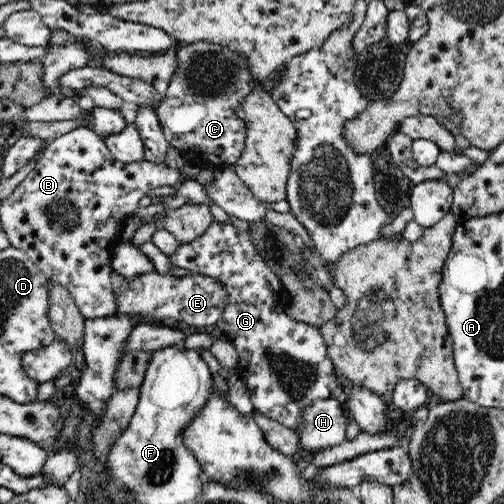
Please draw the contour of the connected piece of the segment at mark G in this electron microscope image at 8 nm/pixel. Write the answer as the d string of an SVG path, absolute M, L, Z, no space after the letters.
M215 221L202 236L198 236L194 242L180 244L178 252L168 257L176 267L216 277L225 284L230 294L230 302L214 327L222 329L226 338L234 343L238 350L236 371L250 391L250 398L256 410L294 429L295 432L299 427L303 408L309 402L317 398L330 399L341 394L335 366L328 356L319 327L292 320L285 313L286 308L282 307L279 301L280 292L285 290L284 285L278 275L266 265L249 232L240 231L232 224Z

